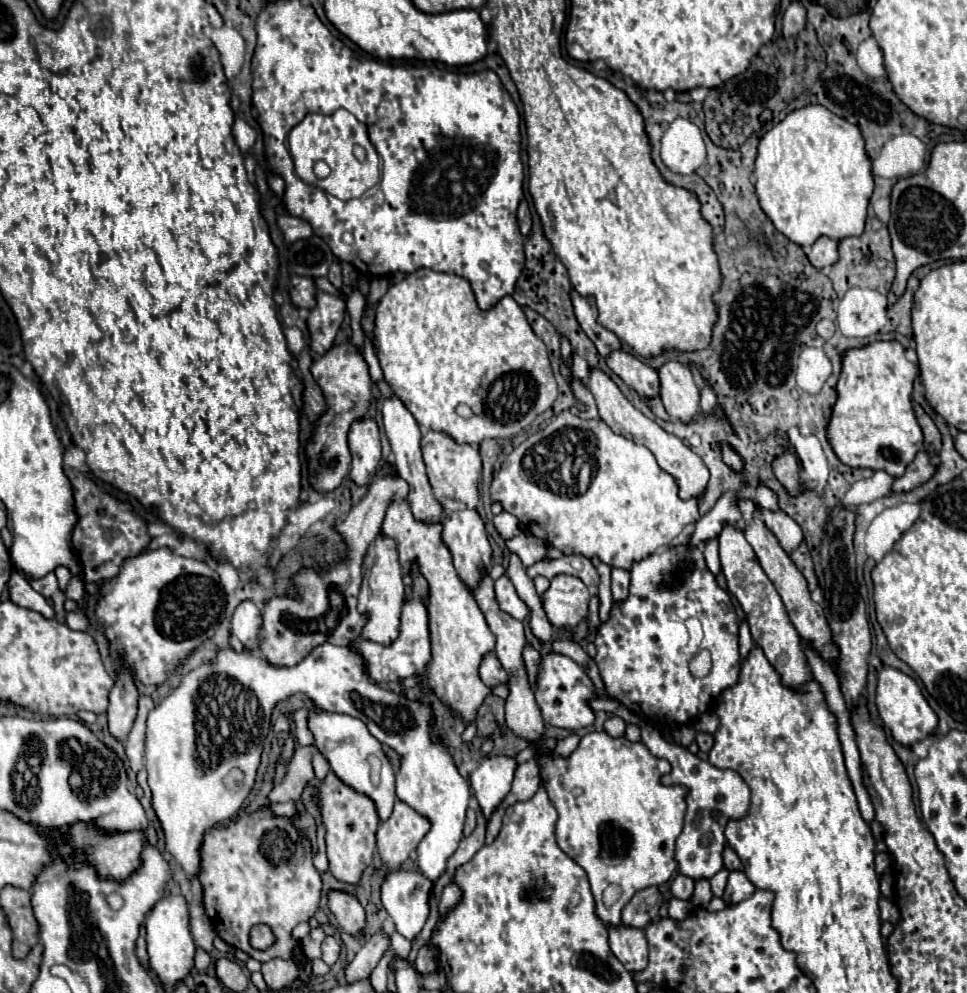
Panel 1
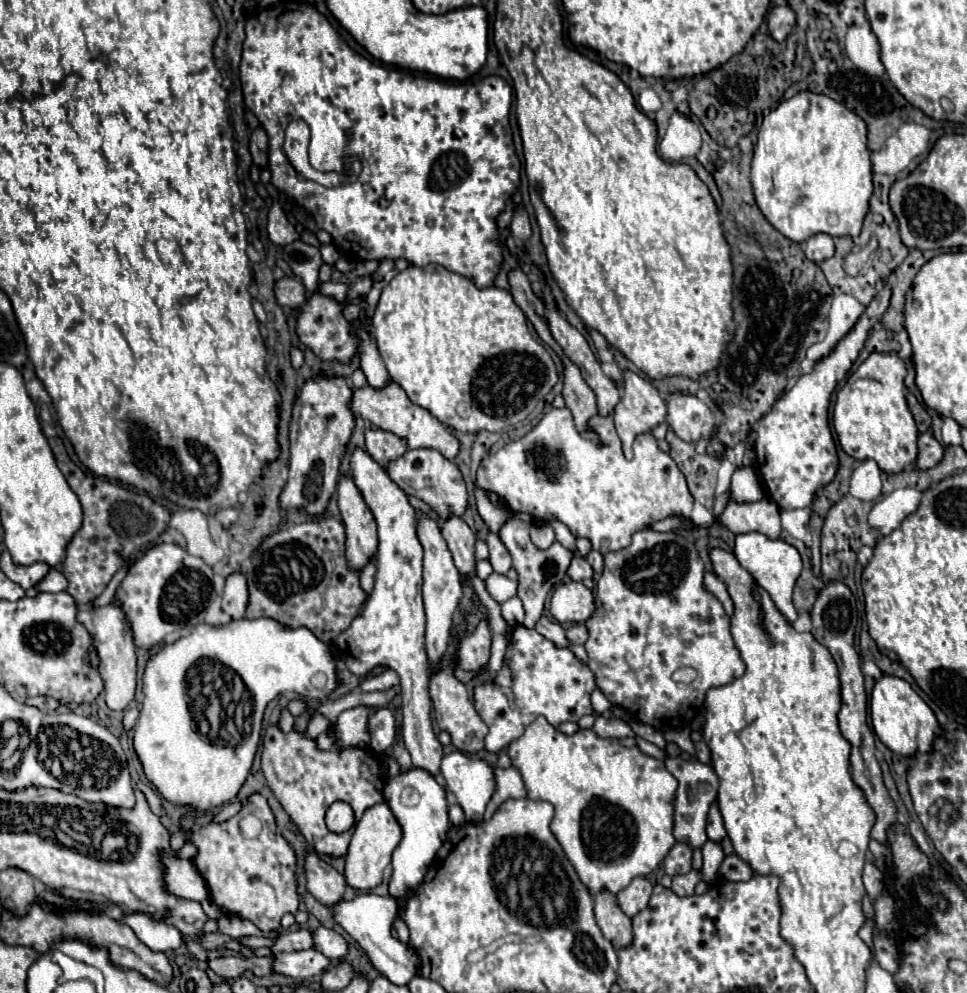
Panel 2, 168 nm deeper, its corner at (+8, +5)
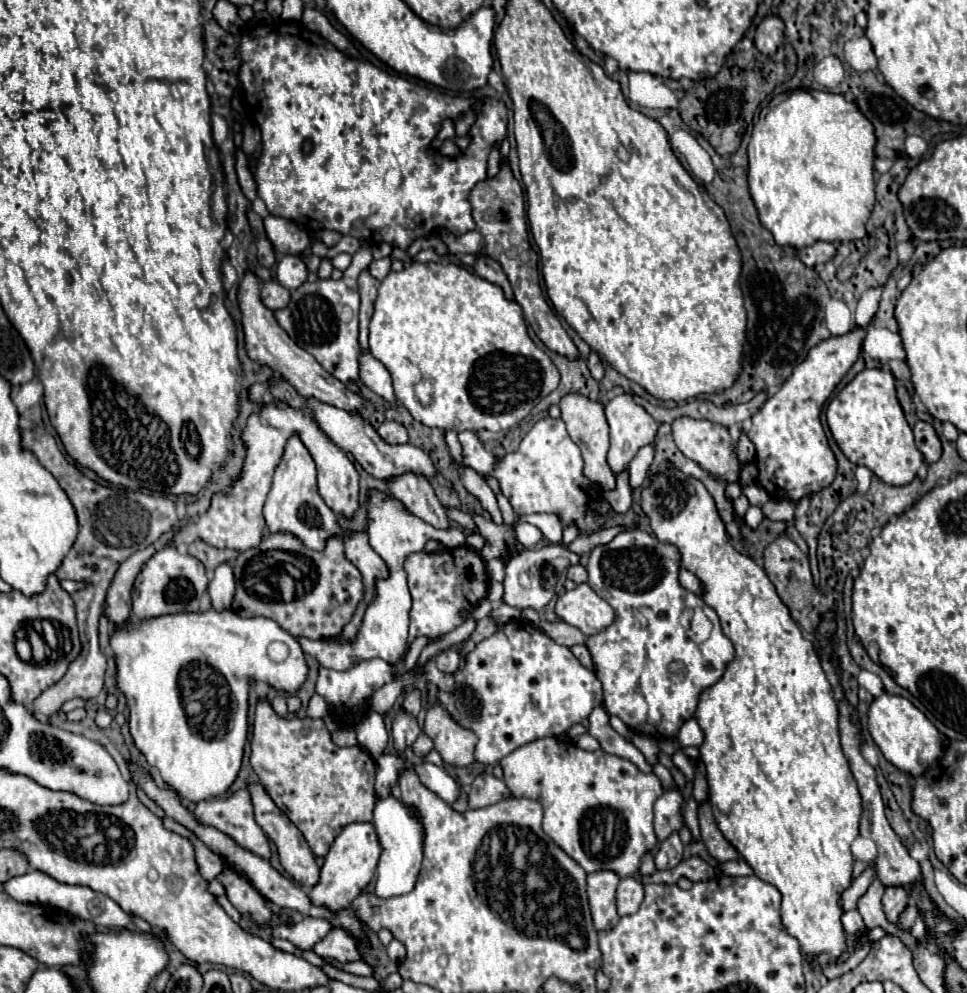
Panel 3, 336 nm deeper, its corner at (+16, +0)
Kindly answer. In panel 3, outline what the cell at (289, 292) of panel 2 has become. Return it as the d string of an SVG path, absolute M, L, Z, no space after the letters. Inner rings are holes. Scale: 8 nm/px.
M268 280L264 282L262 286L262 292L260 292L260 298L262 298L262 304L270 310L278 310L278 308L286 308L288 302L290 302L290 290L284 288L280 282L276 280Z

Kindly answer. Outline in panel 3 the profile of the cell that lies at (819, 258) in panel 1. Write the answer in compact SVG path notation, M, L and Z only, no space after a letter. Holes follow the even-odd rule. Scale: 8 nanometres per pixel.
M816 242L812 246L806 246L800 250L800 260L806 264L806 266L818 266L818 264L824 264L828 262L832 256L836 254L836 248L830 244L830 242Z

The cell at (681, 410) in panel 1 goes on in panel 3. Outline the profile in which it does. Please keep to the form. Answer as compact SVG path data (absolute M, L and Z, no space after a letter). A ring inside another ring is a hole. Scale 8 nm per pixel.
M680 416L672 422L672 436L674 436L674 442L676 442L678 450L686 458L698 462L702 468L706 468L712 474L722 476L728 482L738 480L740 462L734 456L734 444L732 444L730 434L724 426L720 426L716 422L710 422L710 420L696 420L696 418L690 418L690 416Z

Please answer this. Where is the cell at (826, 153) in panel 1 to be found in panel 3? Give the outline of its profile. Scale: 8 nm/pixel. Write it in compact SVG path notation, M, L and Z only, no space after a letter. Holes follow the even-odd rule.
M794 90L776 96L774 100L768 102L766 108L762 108L760 118L754 126L750 144L748 144L748 184L750 184L750 196L756 204L760 222L766 230L772 232L776 244L780 246L792 246L792 248L804 248L808 244L814 244L816 240L828 240L828 242L844 242L844 240L860 240L866 236L864 224L872 214L874 208L874 128L872 124L860 116L856 104L846 102L844 96L832 94L832 92L822 92L822 90Z

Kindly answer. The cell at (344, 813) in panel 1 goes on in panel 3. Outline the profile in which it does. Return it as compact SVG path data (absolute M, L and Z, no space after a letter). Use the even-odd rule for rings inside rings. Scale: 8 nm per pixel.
M260 700L250 744L250 764L258 776L258 784L302 832L314 856L326 856L346 824L372 818L376 804L376 764L372 756L360 746L336 746L322 720L278 718L272 706Z

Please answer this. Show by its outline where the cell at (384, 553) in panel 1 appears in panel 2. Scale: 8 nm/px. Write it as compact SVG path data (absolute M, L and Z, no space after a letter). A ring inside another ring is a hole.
M342 475L338 479L338 507L346 527L348 565L356 571L362 571L368 559L376 555L378 533L374 515L354 485L352 475Z

